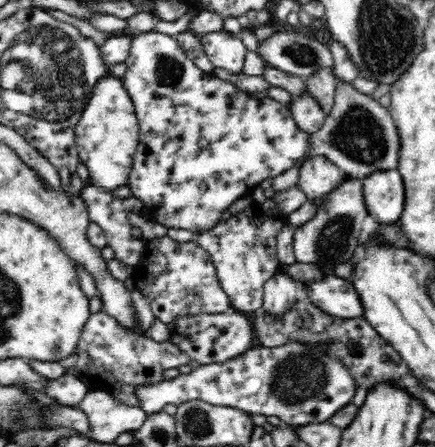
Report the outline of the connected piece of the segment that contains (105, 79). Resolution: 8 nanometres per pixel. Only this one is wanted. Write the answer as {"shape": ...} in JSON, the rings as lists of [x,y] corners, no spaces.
{"shape":[[[110,71],[101,76],[92,90],[92,96],[80,110],[75,142],[80,162],[88,168],[88,178],[105,193],[127,186],[140,132],[133,101],[122,79]]]}

